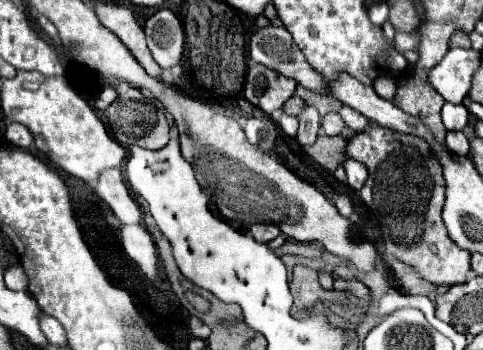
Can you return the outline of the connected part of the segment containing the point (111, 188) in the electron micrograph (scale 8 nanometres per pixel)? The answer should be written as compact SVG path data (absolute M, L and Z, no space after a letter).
M121 168L105 170L97 180L95 192L99 198L103 198L111 206L111 210L123 224L139 224L143 220L141 208L135 202L135 198L131 196L131 192L123 180Z

